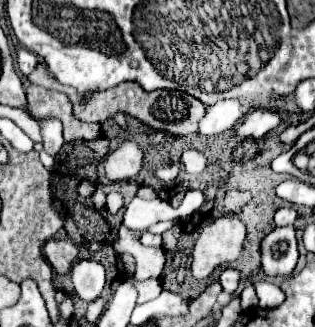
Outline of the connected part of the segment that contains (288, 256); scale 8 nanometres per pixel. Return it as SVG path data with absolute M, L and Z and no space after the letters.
M276 227L262 239L262 271L266 277L288 277L298 261L294 227Z

